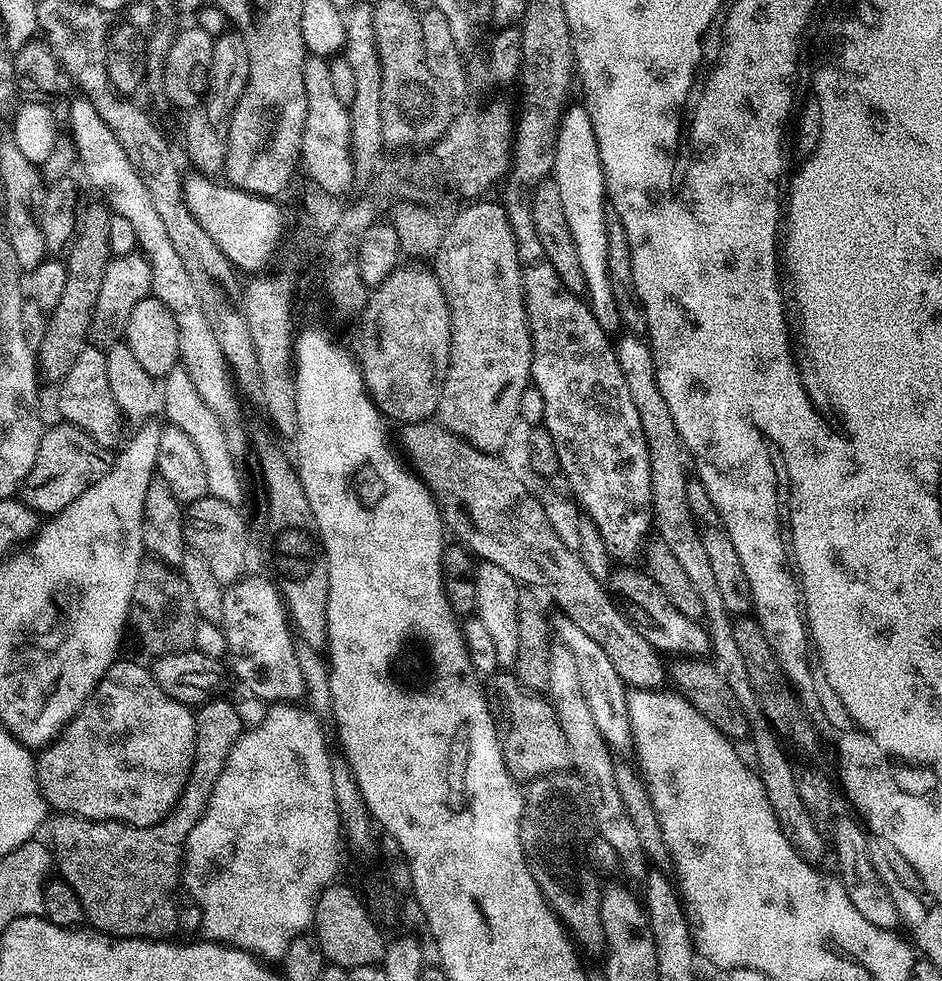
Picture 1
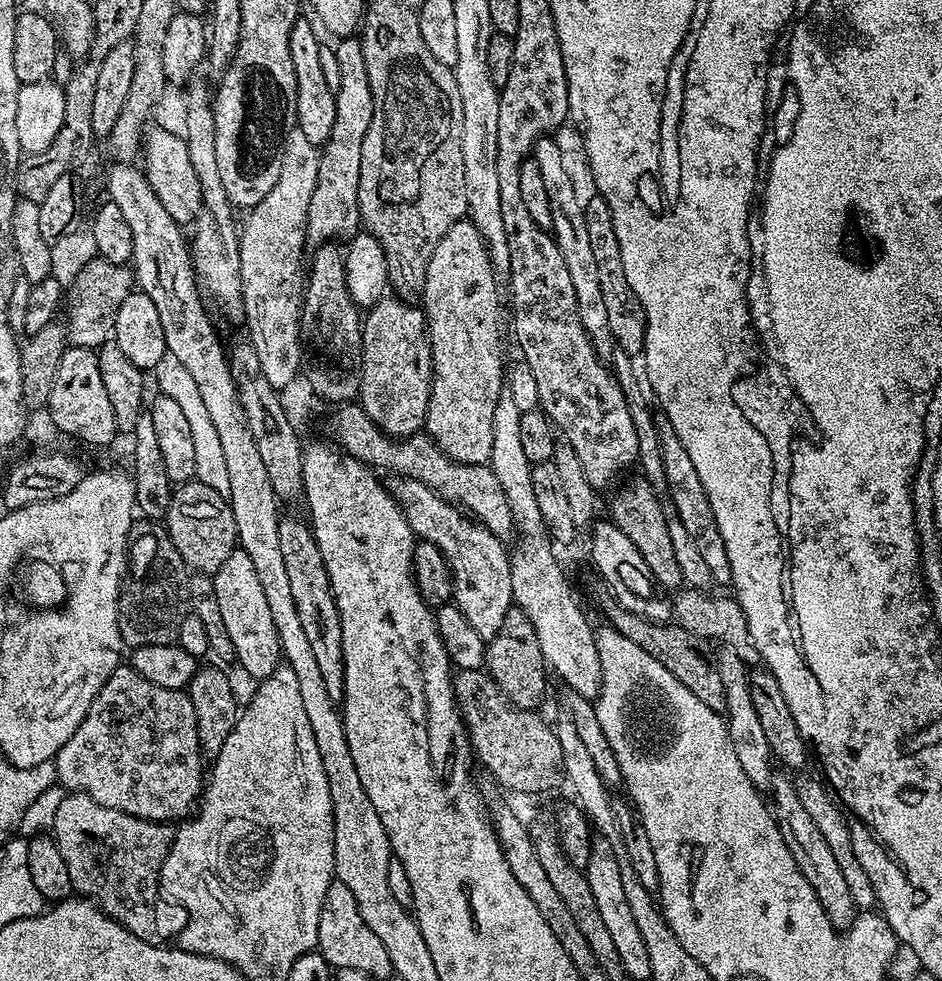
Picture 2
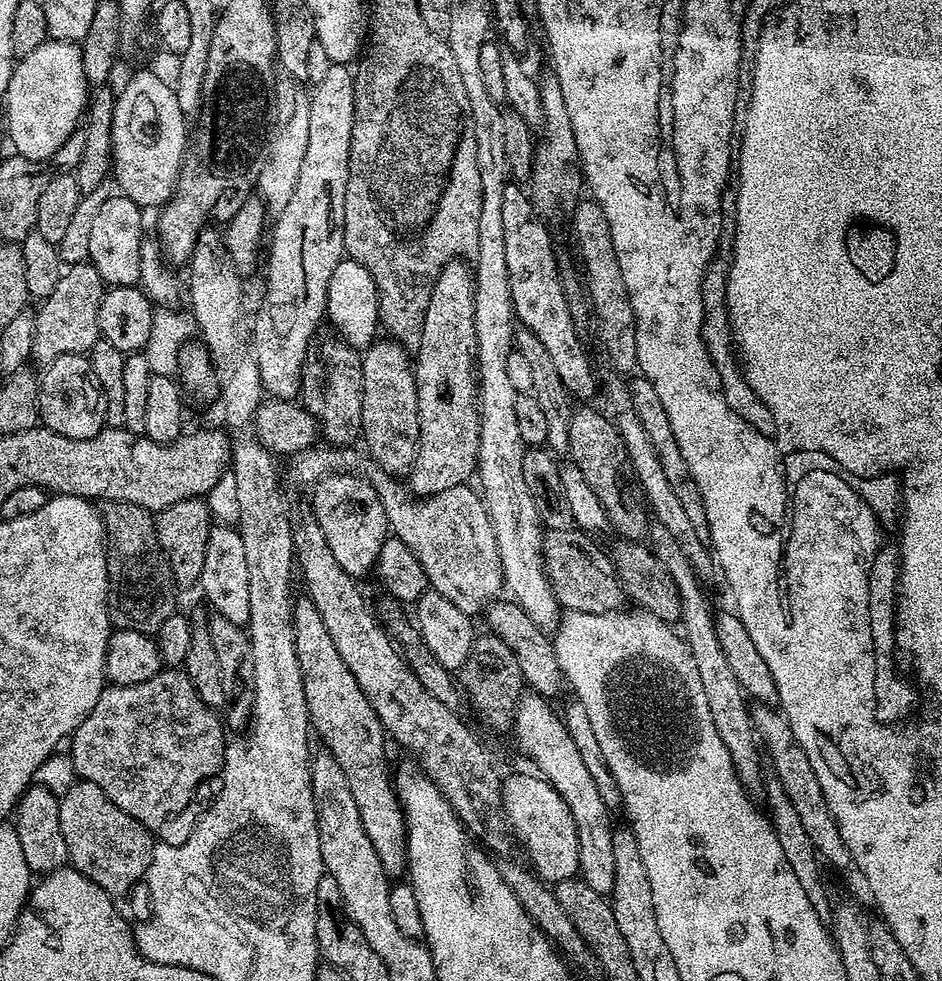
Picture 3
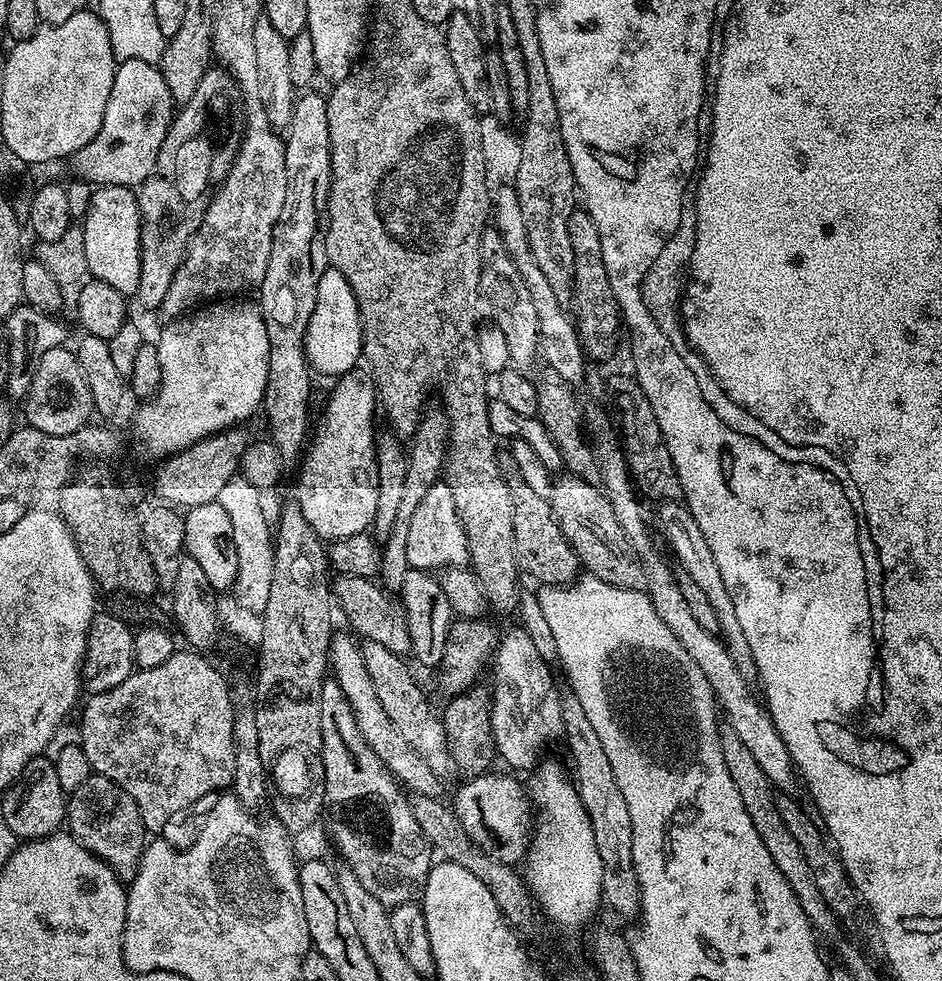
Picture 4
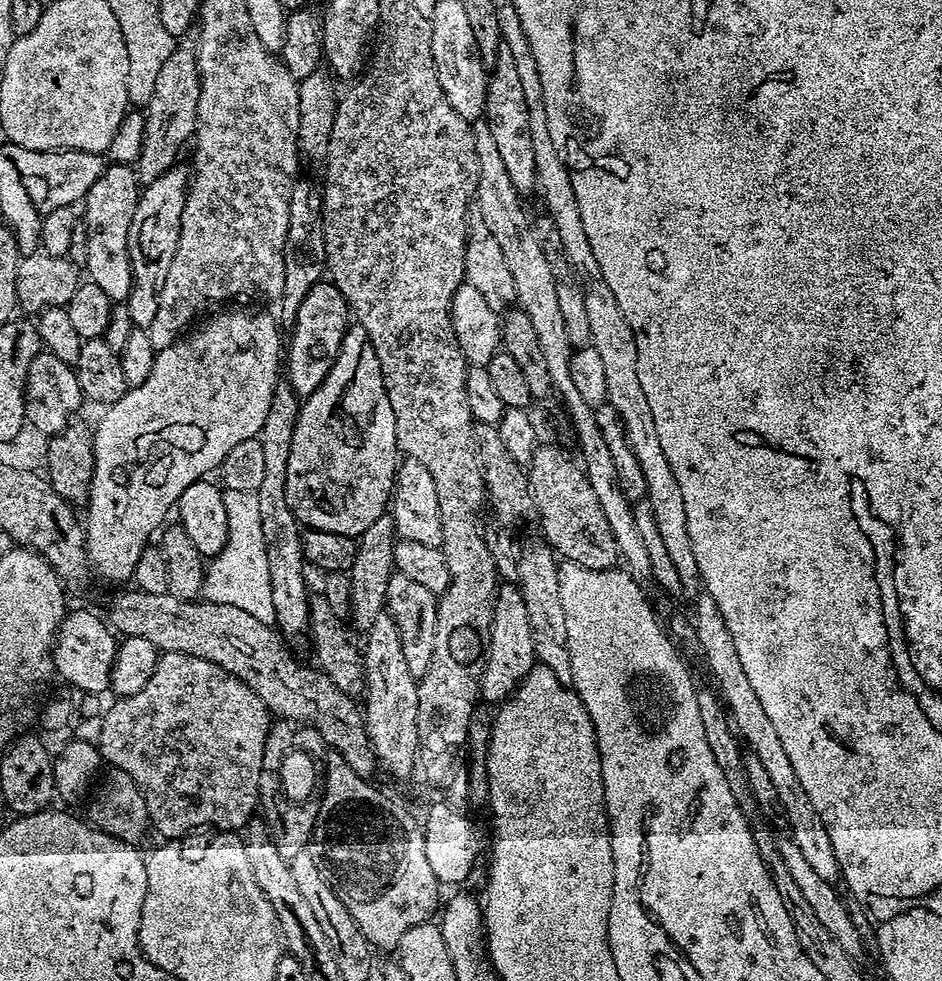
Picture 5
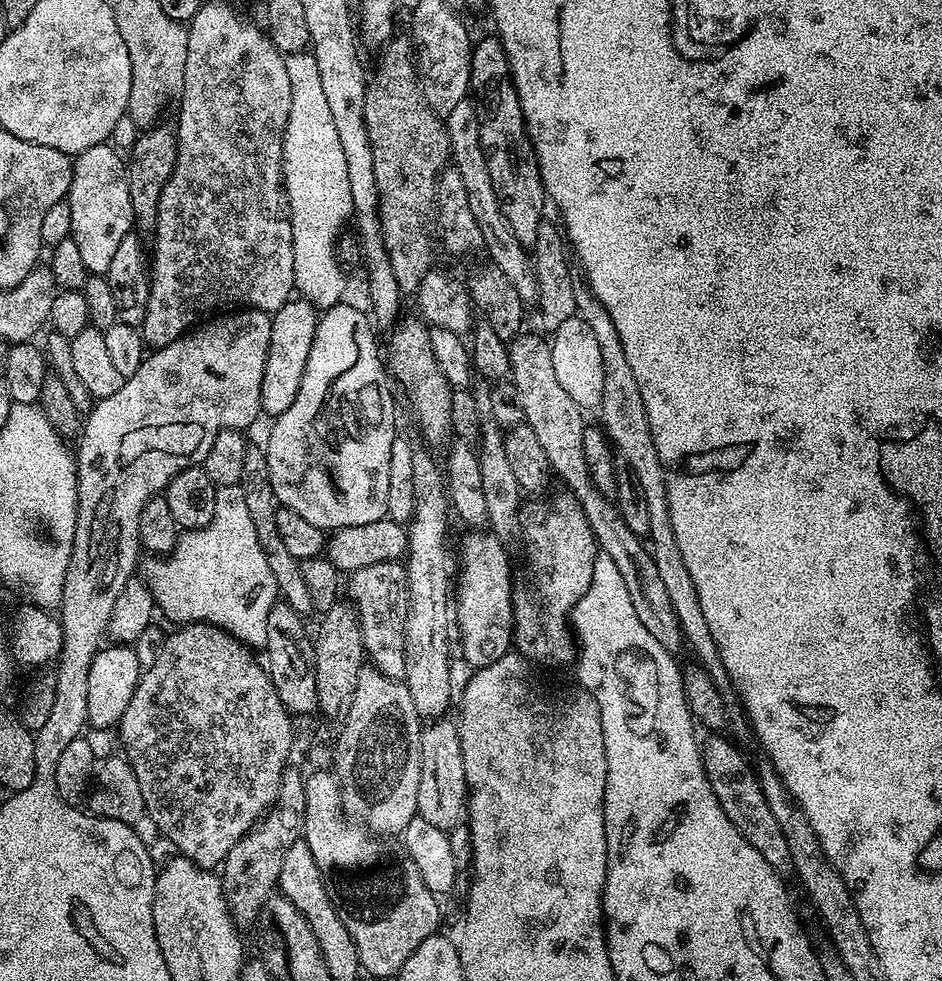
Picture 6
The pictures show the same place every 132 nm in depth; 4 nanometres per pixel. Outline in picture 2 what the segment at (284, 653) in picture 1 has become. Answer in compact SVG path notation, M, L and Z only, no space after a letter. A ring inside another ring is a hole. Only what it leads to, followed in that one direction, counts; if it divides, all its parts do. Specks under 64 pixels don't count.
M239 546L235 548L230 558L226 558L222 566L218 566L212 581L226 634L230 634L230 642L234 642L235 663L240 663L245 674L253 676L253 681L265 680L270 674L274 674L276 668L281 667L282 653L278 630L274 630L274 617L270 615L270 605L258 582L254 562L250 562L250 554L246 554Z

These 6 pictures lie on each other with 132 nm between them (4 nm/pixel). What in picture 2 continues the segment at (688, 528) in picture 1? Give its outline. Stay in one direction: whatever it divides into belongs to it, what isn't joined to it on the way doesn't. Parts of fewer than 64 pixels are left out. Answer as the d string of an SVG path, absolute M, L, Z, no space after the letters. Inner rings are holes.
M777 775L772 781L770 789L771 796L774 796L772 801L773 816L776 819L776 824L779 827L779 833L782 834L783 841L786 842L787 849L790 850L790 856L794 858L795 865L798 870L802 872L802 876L809 882L814 894L818 894L818 902L822 902L822 910L826 910L826 918L830 918L830 922L838 930L845 930L844 928L851 929L852 923L856 920L858 909L854 902L853 895L847 888L847 883L843 877L842 870L839 869L838 862L835 861L834 854L831 853L830 846L823 840L823 835L819 833L818 826L811 820L810 814L803 809L802 802L798 799L795 783L790 779L786 779Z

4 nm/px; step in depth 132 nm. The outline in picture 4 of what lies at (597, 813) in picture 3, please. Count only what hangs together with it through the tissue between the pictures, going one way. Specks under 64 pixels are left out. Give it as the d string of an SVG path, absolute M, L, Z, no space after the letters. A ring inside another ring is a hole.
M513 626L508 633L499 637L496 651L494 653L494 659L490 664L490 672L492 668L492 684L490 683L490 691L492 693L492 733L494 734L494 742L496 743L496 751L501 761L505 760L512 768L528 768L532 770L541 763L542 757L540 755L544 752L544 747L547 746L551 740L559 741L564 735L564 723L562 722L562 706L560 705L562 699L562 692L556 689L556 680L552 677L553 669L542 658L542 654L538 654L537 648L534 646L533 640L530 638L530 634L526 634L524 629L519 626Z

